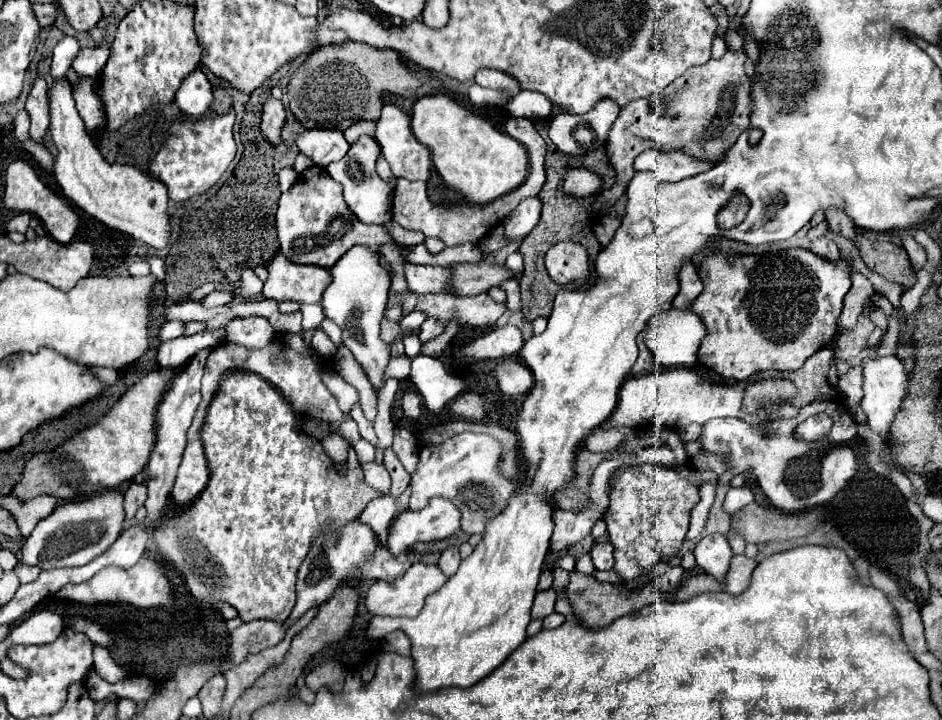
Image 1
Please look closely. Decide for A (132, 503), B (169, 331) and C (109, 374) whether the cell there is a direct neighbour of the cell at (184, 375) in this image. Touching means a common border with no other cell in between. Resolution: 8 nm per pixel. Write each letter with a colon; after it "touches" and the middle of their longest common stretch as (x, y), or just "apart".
A: touches (147, 493)
B: apart
C: apart

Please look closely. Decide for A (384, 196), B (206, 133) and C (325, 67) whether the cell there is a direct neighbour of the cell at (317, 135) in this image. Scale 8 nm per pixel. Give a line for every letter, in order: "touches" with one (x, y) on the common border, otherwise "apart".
A: touches (341, 157)
B: apart
C: touches (325, 128)

